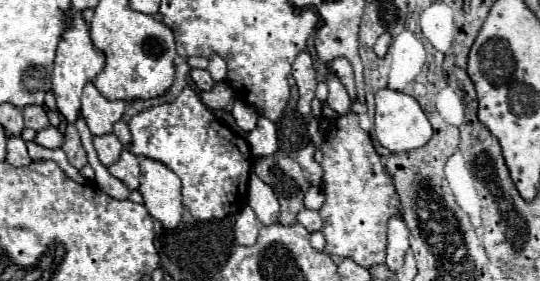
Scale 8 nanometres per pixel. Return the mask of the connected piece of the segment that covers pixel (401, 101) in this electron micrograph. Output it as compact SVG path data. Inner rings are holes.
M382 89L376 93L376 115L374 115L374 129L376 129L376 139L382 147L386 147L390 153L400 153L400 151L412 151L422 145L426 145L432 137L432 127L420 109L418 101L406 93L392 91L392 89Z

